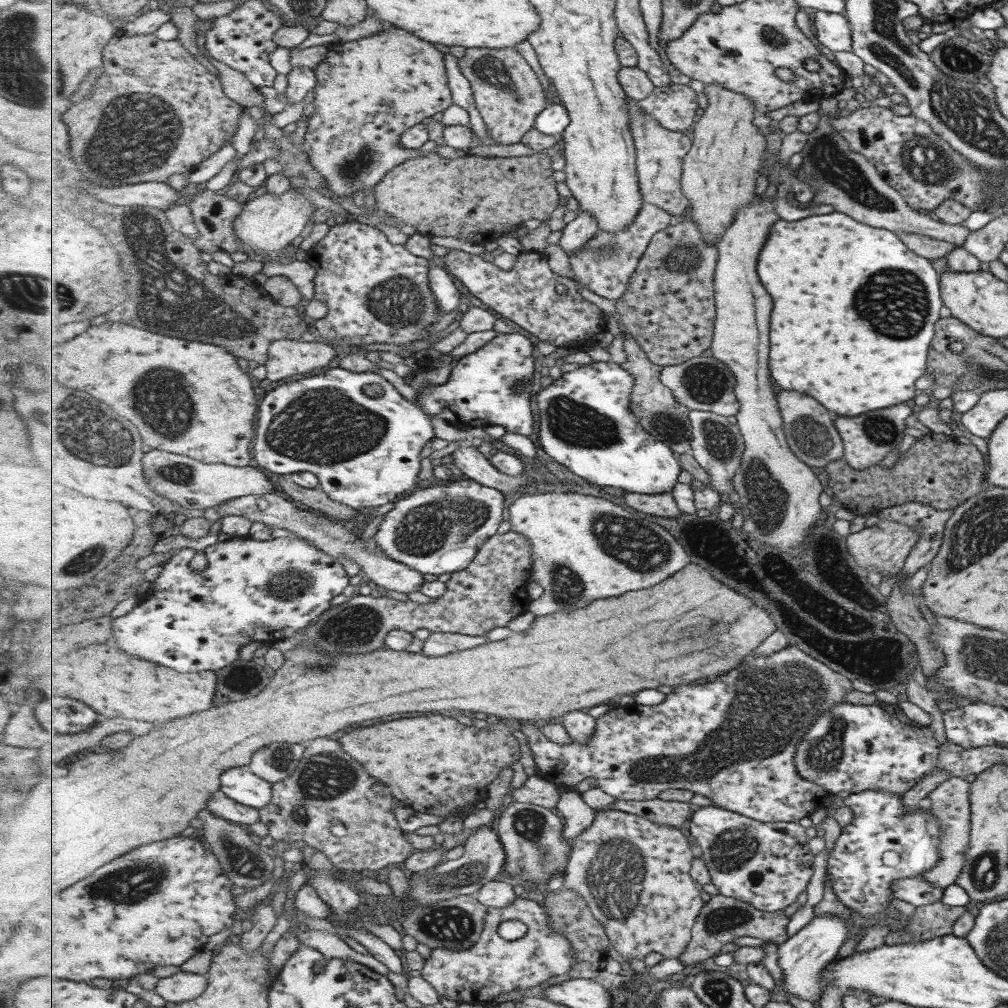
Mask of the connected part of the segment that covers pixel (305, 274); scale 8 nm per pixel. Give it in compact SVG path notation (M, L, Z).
M293 261L290 264L272 262L262 267L262 274L267 277L287 276L303 293L301 306L306 306L315 296L316 269L308 261Z

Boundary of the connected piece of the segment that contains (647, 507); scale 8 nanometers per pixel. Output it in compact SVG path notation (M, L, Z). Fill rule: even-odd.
M615 488L617 492L624 494L624 502L630 510L637 510L643 513L663 516L677 517L682 510L672 493L661 493L660 495L642 495L638 492L629 492L622 488Z

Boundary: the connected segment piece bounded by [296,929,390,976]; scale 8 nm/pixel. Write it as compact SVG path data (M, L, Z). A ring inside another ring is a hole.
M310 929L308 931L298 930L296 937L299 944L315 948L318 952L323 953L327 959L349 959L361 965L367 965L383 976L389 974L390 968L386 964L383 964L383 962L370 954L359 954L357 950L353 950L345 940L341 940L333 932Z

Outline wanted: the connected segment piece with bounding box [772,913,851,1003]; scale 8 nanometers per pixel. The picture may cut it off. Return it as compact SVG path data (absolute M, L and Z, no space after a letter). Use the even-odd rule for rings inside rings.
M825 913L811 918L799 932L793 935L785 943L781 943L778 949L779 964L783 968L783 985L776 985L772 993L772 1000L777 1002L789 1002L789 995L795 994L803 1000L818 1002L820 995L819 976L821 970L835 960L835 957L843 946L847 933L851 929L845 919Z

